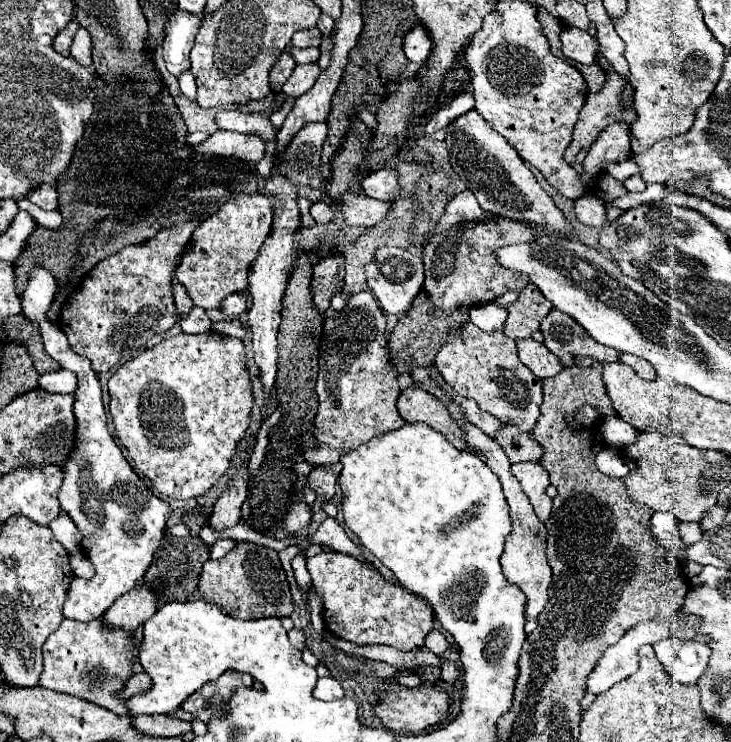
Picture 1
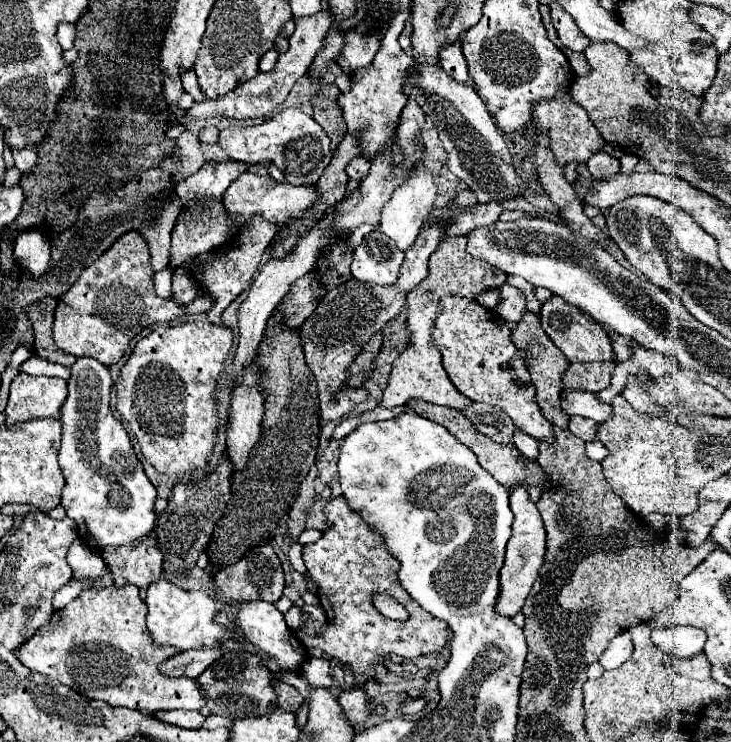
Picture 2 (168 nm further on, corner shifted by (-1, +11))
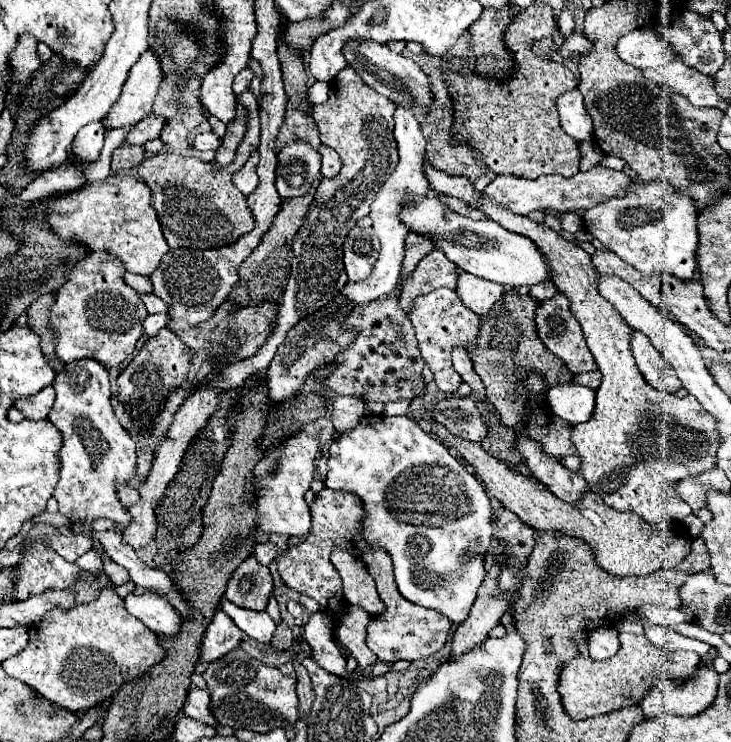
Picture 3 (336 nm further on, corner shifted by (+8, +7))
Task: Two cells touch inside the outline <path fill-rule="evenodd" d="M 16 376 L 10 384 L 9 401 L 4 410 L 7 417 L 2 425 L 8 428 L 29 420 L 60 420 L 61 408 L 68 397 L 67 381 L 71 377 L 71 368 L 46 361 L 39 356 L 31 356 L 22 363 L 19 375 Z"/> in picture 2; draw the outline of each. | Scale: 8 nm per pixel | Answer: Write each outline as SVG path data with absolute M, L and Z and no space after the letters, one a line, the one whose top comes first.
M31 356L20 366L20 372L33 376L45 376L50 378L60 378L68 381L71 377L71 368L46 361L39 356Z
M22 372L16 376L10 384L9 401L4 410L7 417L2 425L8 428L29 420L49 420L50 418L60 420L61 408L68 397L67 381L60 378L27 375Z

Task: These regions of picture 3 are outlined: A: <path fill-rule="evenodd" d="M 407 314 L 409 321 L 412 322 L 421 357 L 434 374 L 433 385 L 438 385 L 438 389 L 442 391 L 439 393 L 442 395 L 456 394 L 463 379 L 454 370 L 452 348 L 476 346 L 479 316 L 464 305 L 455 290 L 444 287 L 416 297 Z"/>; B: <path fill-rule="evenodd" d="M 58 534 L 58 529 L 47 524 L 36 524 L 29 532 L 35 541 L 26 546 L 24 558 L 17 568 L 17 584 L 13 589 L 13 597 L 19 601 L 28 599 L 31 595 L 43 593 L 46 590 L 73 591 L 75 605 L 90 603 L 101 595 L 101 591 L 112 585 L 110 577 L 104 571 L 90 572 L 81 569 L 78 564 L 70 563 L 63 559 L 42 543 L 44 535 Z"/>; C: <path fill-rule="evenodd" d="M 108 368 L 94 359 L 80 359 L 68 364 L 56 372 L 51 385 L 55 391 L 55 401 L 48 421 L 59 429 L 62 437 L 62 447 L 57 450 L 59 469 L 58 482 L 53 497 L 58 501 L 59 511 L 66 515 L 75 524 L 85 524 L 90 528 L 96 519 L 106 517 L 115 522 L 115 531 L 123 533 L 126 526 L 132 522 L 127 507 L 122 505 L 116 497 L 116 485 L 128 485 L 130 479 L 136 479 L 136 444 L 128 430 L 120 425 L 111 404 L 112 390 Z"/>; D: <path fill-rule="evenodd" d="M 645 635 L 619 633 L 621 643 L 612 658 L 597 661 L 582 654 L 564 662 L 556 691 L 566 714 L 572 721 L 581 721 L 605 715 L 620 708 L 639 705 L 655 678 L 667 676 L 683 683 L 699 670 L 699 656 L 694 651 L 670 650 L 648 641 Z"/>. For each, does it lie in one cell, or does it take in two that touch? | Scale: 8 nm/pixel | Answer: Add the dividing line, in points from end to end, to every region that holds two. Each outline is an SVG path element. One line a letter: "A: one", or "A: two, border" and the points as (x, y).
A: one
B: one
C: one
D: one

